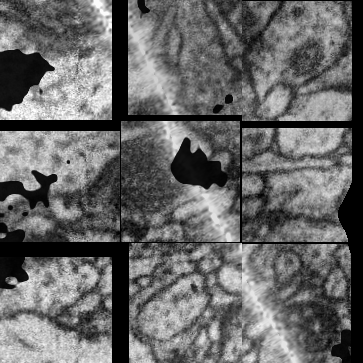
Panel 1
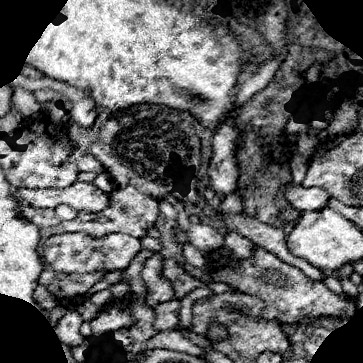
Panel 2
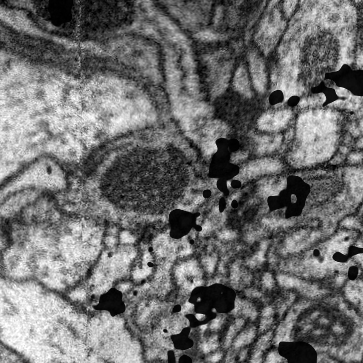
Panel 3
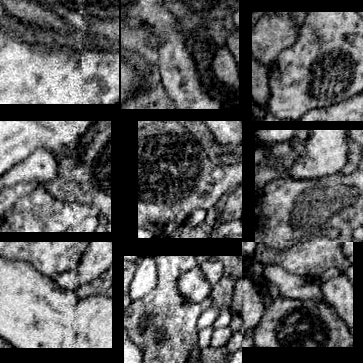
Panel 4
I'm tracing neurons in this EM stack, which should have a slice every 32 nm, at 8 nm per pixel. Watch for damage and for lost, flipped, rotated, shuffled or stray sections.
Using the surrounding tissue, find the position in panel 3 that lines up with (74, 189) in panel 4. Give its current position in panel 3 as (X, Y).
(83, 199)

